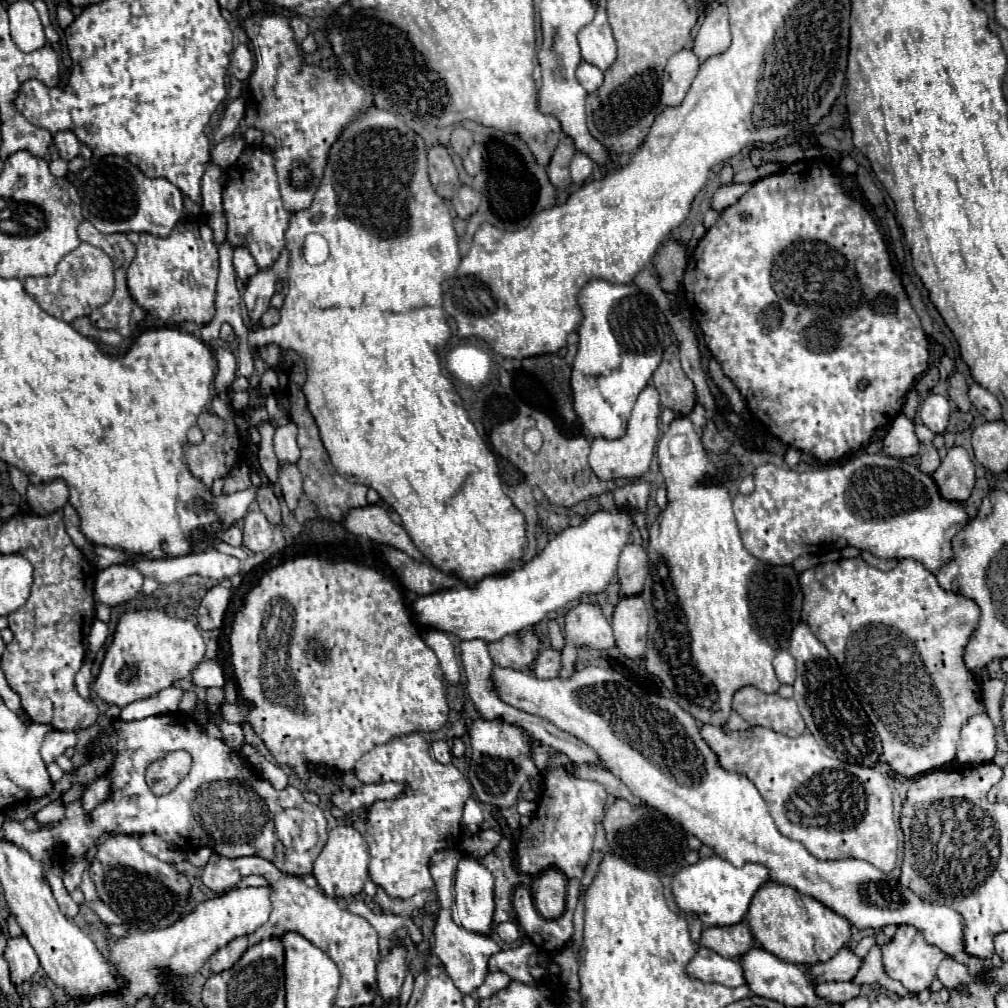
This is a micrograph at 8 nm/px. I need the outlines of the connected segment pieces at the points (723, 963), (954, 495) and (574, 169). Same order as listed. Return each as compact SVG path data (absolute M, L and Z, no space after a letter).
M700 947L692 961L688 961L686 975L690 979L700 979L704 983L720 983L728 987L744 985L740 961L726 959L706 947Z
M952 447L942 465L932 475L940 495L948 501L964 503L974 487L974 463L964 447Z
M574 153L574 159L572 159L572 165L570 165L570 173L572 173L572 183L576 187L584 185L588 181L588 177L592 175L592 169L594 169L594 163L584 155L584 153Z

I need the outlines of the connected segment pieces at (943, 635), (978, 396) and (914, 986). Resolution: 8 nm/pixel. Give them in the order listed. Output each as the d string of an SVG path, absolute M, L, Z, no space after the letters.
M862 557L820 563L806 569L798 583L804 595L800 617L836 657L882 739L882 757L890 769L912 779L952 763L962 725L970 717L986 713L980 683L962 659L964 647L980 623L980 607L960 593L944 591L934 573L914 559L900 559L890 571L874 569Z
M972 383L970 389L968 389L968 395L970 395L970 401L974 403L974 407L988 419L988 421L996 421L1002 417L1002 407L998 403L998 399L986 391L984 387L980 387L978 383Z
M902 925L898 931L896 931L896 937L882 945L882 961L884 961L884 971L900 981L910 993L920 993L924 989L930 987L930 983L934 981L936 977L936 969L940 965L940 961L944 959L944 953L940 953L940 949L928 945L924 941L924 937L920 937L920 933L916 933L916 929L908 927L908 925Z

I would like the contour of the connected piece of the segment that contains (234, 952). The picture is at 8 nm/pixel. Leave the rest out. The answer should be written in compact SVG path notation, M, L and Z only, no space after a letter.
M236 937L234 941L230 941L226 947L218 949L212 957L210 957L210 969L212 973L222 973L226 969L230 969L240 957L242 953L248 949L248 939L246 937Z

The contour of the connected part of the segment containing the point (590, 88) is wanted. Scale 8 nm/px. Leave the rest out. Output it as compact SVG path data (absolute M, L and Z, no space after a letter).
M582 61L582 65L578 67L576 77L578 77L580 85L582 85L588 93L594 93L594 91L602 85L602 81L604 81L604 73L602 73L600 69L596 69L594 65L588 65L586 61Z

